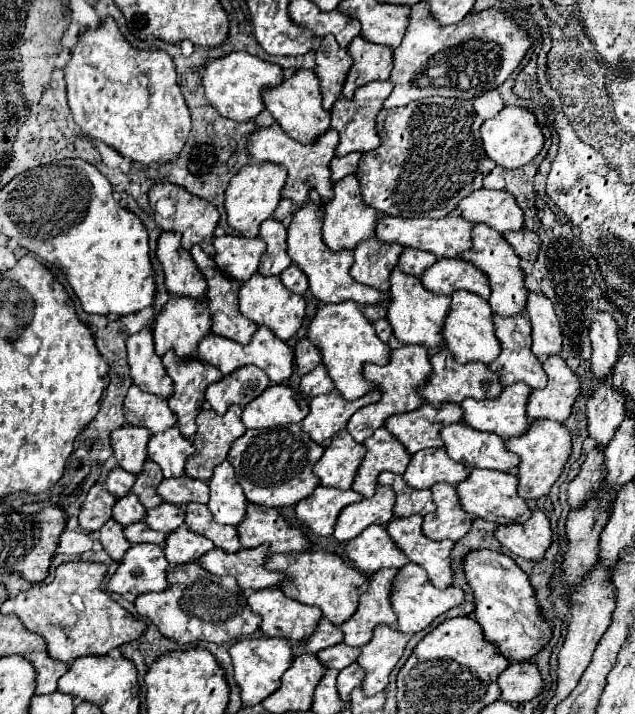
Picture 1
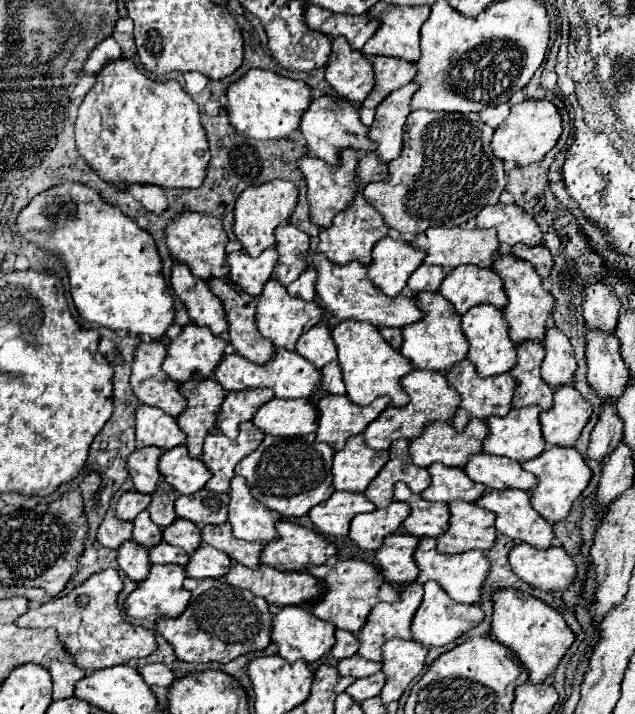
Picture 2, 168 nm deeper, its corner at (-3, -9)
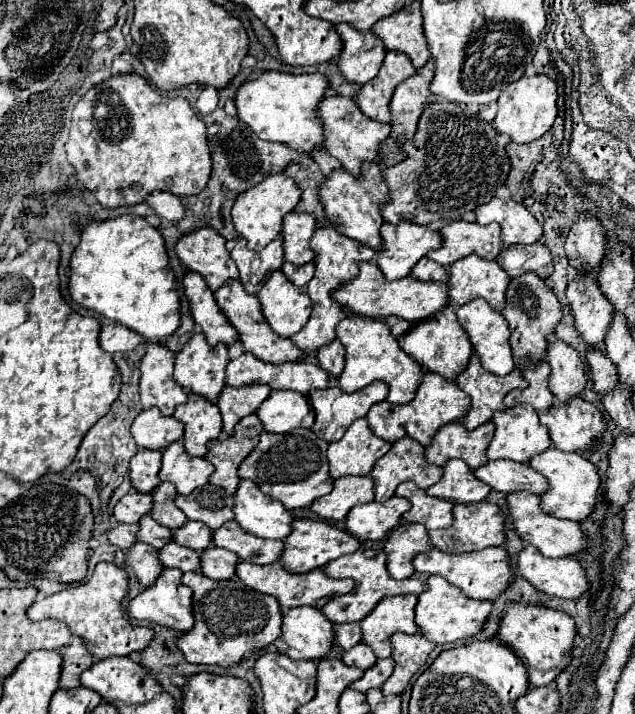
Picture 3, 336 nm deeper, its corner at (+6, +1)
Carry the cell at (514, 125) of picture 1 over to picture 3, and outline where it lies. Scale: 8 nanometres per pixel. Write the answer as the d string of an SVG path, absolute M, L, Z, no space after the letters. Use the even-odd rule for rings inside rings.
M547 74L523 76L515 84L507 86L497 100L497 116L493 120L499 134L507 134L517 144L527 144L541 138L557 118L557 82Z

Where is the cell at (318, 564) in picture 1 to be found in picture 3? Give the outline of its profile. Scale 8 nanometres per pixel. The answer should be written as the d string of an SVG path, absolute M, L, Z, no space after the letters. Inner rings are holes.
M357 550L353 554L341 556L333 560L329 566L323 568L331 578L353 578L355 580L355 590L345 596L333 598L327 606L323 606L325 616L333 624L345 624L345 622L361 622L367 614L371 614L373 606L377 606L379 600L385 596L397 596L397 594L423 594L427 590L427 584L417 580L417 578L407 578L407 580L395 580L387 574L387 554L383 550Z

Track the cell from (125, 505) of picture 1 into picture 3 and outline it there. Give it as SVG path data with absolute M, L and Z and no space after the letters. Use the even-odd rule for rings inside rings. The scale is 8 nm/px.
M143 516L139 522L139 540L151 544L153 548L161 550L167 542L171 542L171 530L167 526L157 524L151 516Z

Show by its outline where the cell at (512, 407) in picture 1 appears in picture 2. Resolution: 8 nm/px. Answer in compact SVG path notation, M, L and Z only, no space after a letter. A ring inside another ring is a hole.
M528 406L510 408L508 416L486 418L484 424L488 426L488 434L482 442L482 450L486 454L508 456L516 462L536 458L546 448L538 424L540 412L542 408Z

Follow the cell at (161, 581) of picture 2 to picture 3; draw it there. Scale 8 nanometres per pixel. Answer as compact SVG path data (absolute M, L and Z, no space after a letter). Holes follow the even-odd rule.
M165 568L163 574L157 578L155 586L143 590L137 598L129 602L129 614L137 620L149 620L167 628L173 628L175 632L185 634L185 630L191 630L191 624L195 622L191 616L191 588L181 584L181 570Z

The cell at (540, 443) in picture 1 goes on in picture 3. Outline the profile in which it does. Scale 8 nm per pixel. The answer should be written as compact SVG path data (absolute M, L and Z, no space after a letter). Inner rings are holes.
M551 446L543 454L531 458L529 464L549 480L549 492L541 496L541 504L547 514L573 522L583 522L585 518L591 516L597 502L595 496L599 488L599 474L597 468L587 458L583 458L577 452L561 452L555 446Z

